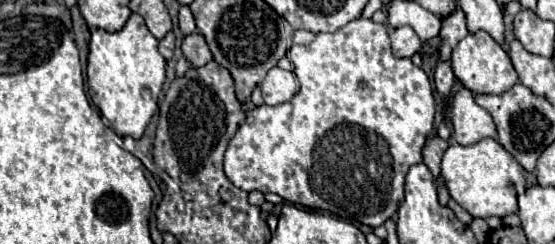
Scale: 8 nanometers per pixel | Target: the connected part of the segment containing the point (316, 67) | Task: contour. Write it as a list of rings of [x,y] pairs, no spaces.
[[[357,18],[353,22],[349,22],[347,26],[343,26],[339,32],[335,34],[317,34],[317,38],[311,44],[305,46],[293,46],[287,52],[287,58],[295,64],[295,74],[301,82],[301,90],[289,100],[283,102],[279,106],[259,106],[253,108],[251,112],[247,112],[245,122],[241,124],[241,128],[237,130],[237,134],[231,138],[229,148],[225,152],[225,174],[227,178],[241,190],[245,192],[277,192],[283,200],[299,204],[299,206],[309,206],[309,208],[319,208],[325,212],[331,212],[343,220],[349,222],[361,222],[367,224],[371,228],[381,226],[385,220],[393,218],[393,214],[397,212],[399,204],[403,202],[403,184],[405,184],[405,174],[413,164],[423,162],[421,150],[425,146],[427,134],[433,132],[433,118],[435,118],[435,98],[433,98],[433,88],[431,88],[431,80],[425,74],[423,68],[415,66],[409,58],[395,58],[391,54],[391,44],[389,44],[389,34],[385,30],[383,24],[375,24],[371,20],[365,18]]]

